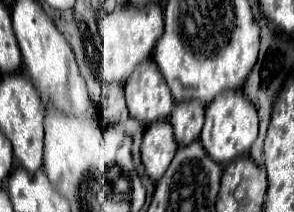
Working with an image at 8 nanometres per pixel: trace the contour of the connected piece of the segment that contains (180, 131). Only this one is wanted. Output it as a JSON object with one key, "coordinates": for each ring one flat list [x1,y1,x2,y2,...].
{"coordinates":[[182,101,174,105,170,123,178,145,188,145,200,137,200,125,204,123,204,105,200,101]]}

